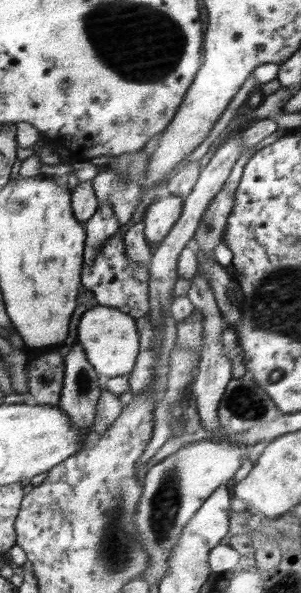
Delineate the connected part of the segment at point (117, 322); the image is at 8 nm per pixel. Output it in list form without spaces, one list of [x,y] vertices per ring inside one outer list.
[[[98,305],[82,314],[77,326],[77,342],[84,349],[86,358],[94,370],[100,376],[104,375],[108,378],[124,376],[132,372],[140,350],[139,332],[136,332],[134,317],[110,306]]]

